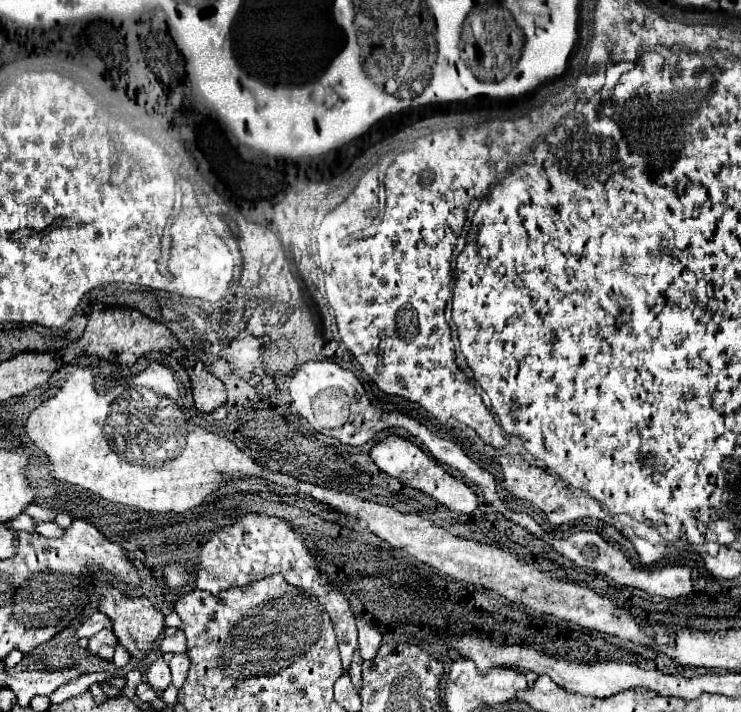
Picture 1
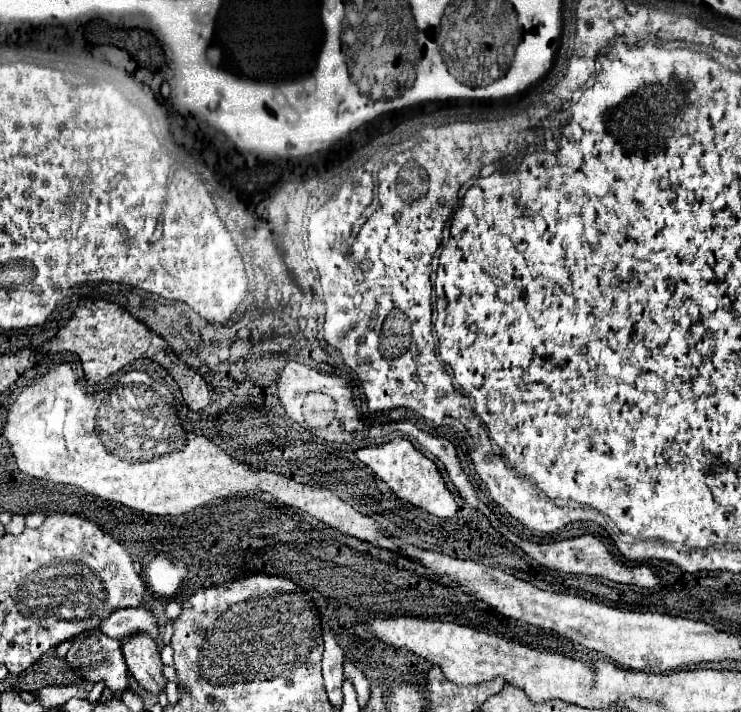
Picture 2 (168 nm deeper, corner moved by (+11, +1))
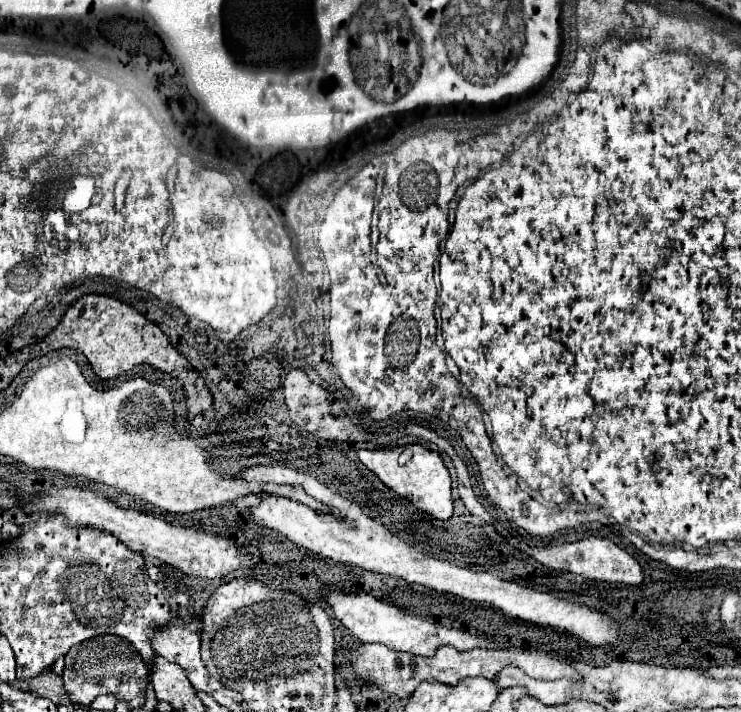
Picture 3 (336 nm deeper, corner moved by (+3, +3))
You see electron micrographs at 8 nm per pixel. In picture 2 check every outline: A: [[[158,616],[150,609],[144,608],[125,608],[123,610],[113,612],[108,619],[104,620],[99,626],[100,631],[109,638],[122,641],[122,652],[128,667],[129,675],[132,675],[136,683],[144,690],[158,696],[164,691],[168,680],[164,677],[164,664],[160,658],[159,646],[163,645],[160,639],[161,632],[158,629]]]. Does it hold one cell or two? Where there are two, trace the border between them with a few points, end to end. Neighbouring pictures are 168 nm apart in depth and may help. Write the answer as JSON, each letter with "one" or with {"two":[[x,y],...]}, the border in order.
{"A":{"two":[[122,641],[130,635],[144,634],[157,645]]}}

